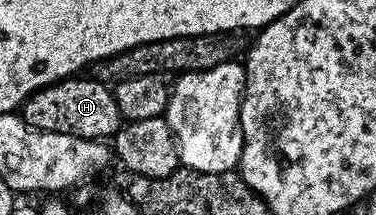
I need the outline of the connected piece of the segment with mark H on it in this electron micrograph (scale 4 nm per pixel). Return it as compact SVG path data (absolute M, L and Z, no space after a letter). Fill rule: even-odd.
M87 75L71 76L36 91L23 103L21 114L27 125L46 132L65 133L96 141L110 138L122 127L123 118L108 84Z

